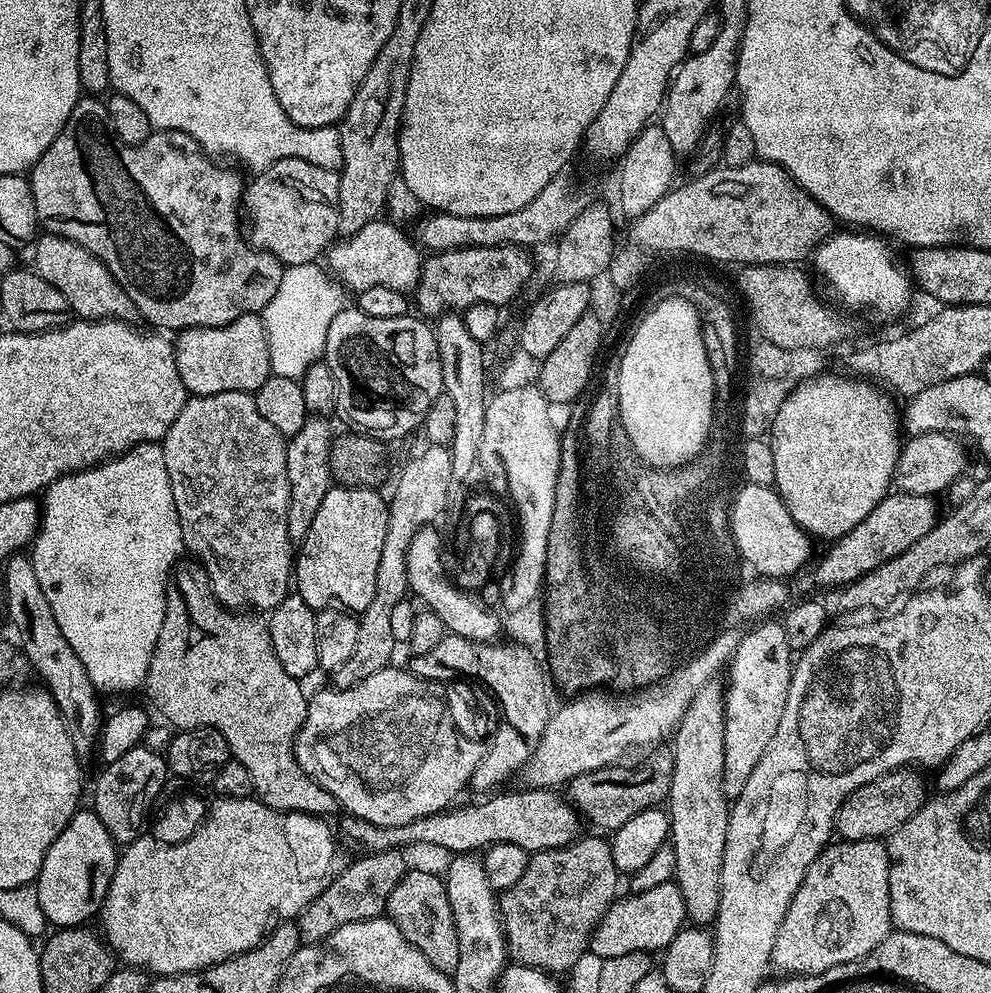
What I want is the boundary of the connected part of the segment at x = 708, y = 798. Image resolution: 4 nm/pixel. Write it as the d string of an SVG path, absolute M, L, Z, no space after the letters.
M716 678L699 690L675 730L676 748L671 749L672 781L666 811L676 867L674 882L684 899L685 917L696 926L708 926L715 921L720 901L722 854L726 850L730 811L730 800L722 786L726 762L724 690L725 685Z

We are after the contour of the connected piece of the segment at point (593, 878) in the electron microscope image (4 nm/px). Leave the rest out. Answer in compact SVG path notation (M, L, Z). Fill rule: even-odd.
M592 834L596 836L584 836L572 841L567 848L545 848L542 852L531 853L528 857L528 865L526 866L526 874L522 874L522 878L518 878L518 882L514 882L514 886L503 889L499 893L498 903L500 906L500 921L504 927L504 940L508 944L509 957L515 963L525 964L531 968L540 968L549 974L557 974L556 972L568 972L580 959L583 958L584 952L589 951L592 943L592 935L594 930L600 925L600 920L608 912L608 905L617 899L618 893L616 891L620 888L620 880L622 880L622 873L614 866L614 858L612 857L612 846L607 839L604 840L603 835Z

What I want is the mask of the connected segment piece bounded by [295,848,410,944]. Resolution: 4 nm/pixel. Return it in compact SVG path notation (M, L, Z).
M391 848L385 852L369 852L361 855L361 860L345 863L343 870L300 911L295 921L304 944L319 944L320 941L334 934L334 930L342 930L342 926L350 926L354 922L374 920L385 915L390 893L394 886L402 882L404 873L409 871L410 864L404 861L403 851Z

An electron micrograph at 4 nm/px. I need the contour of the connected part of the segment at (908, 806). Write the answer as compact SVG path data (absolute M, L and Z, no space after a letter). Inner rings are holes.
M911 767L901 768L879 776L874 782L854 790L842 802L836 815L835 831L840 840L879 840L891 836L898 826L902 826L911 816L920 811L926 803L924 796L924 780L919 771Z

